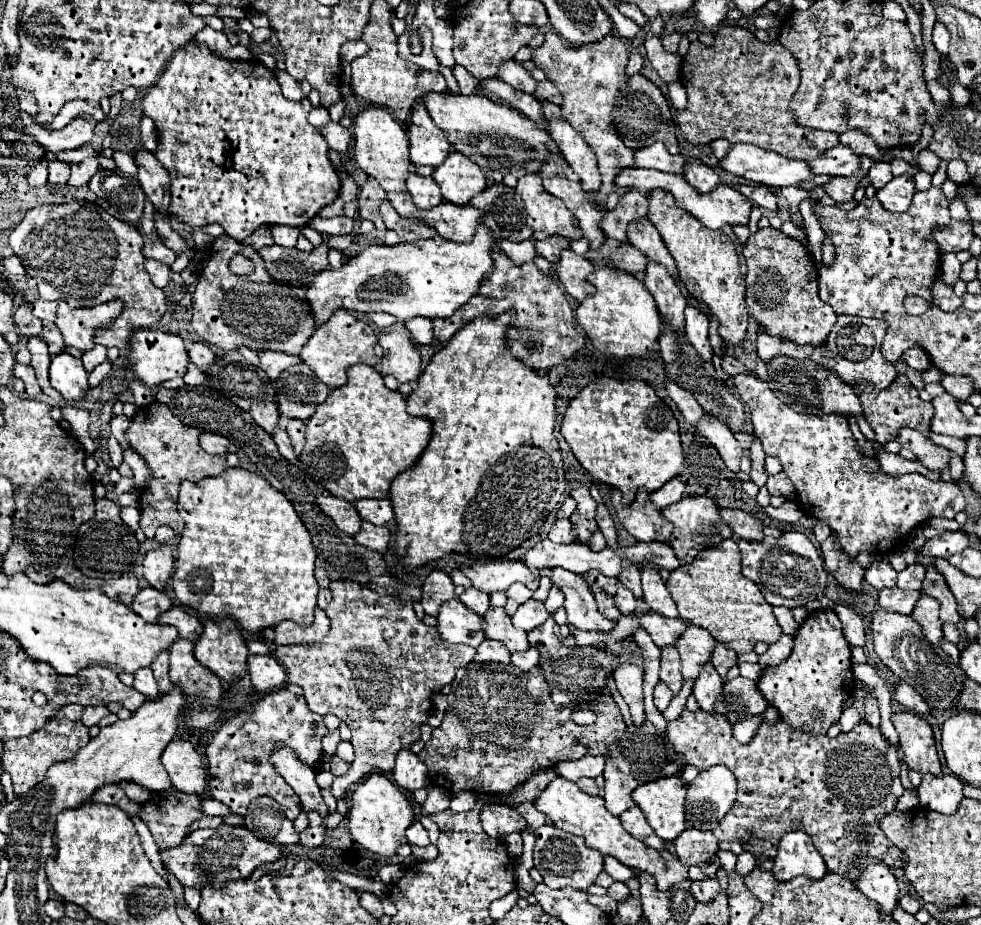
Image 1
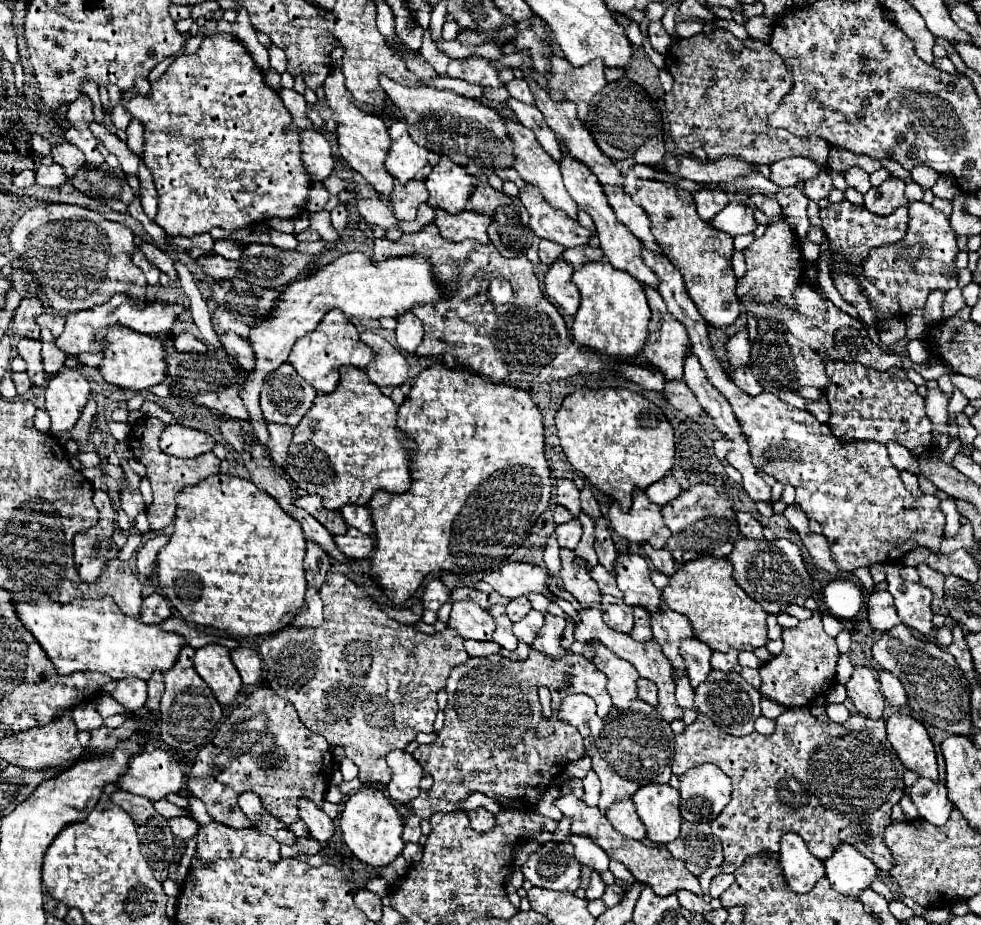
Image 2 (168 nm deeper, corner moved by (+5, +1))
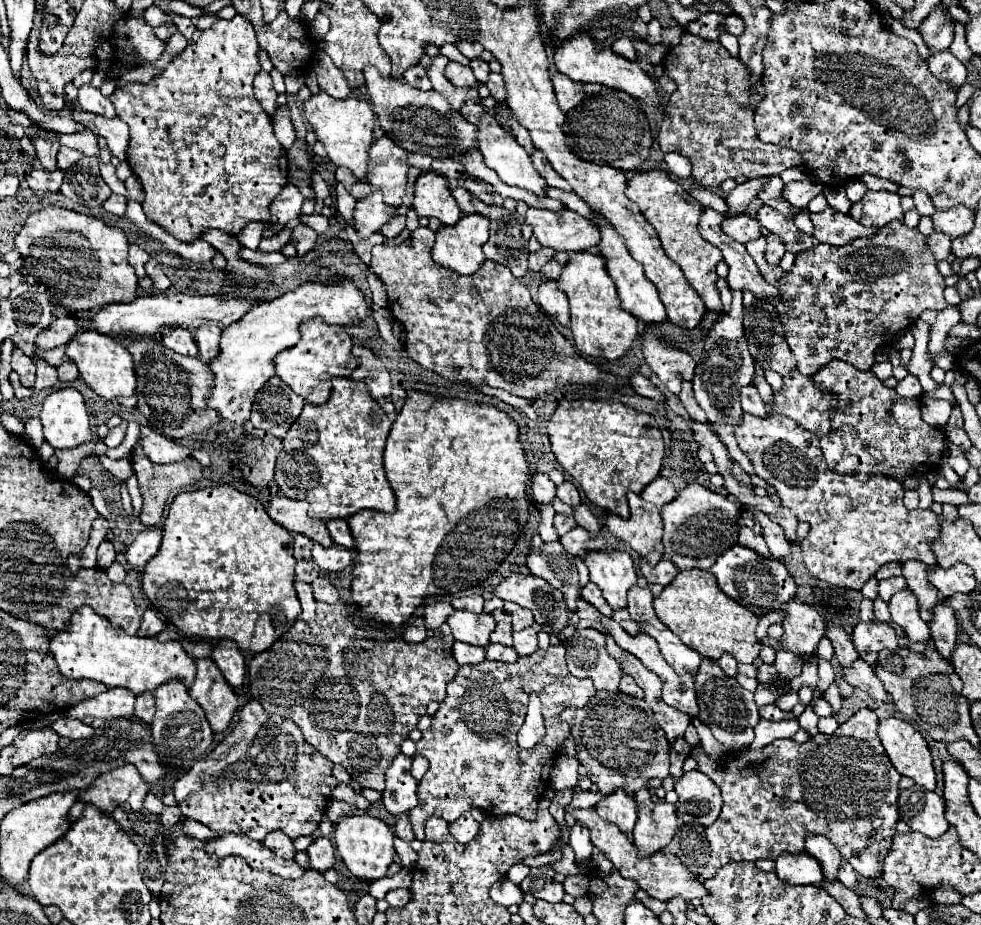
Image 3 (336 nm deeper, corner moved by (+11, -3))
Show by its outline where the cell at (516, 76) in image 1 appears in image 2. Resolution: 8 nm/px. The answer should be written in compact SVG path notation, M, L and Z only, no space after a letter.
M484 57L452 59L446 75L456 77L456 79L466 79L468 83L474 83L480 87L492 87L492 85L502 87L502 83L498 81L498 71L492 69L488 59L484 59Z

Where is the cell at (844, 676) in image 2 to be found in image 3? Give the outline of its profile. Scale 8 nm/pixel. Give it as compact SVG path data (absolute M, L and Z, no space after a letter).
M832 683L826 691L824 691L824 697L828 699L828 703L834 707L834 713L838 713L840 709L840 703L842 703L842 697L840 697L840 689L836 683Z

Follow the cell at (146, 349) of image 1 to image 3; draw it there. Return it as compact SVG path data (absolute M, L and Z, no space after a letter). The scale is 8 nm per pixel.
M80 331L76 333L66 349L66 355L78 365L80 375L88 383L92 391L96 391L104 399L114 399L114 397L128 397L136 393L136 367L134 367L134 357L132 353L120 343L120 339L102 335L96 331Z

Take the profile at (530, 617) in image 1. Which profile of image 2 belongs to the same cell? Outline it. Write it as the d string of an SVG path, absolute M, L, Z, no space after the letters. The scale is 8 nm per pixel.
M530 611L522 621L514 623L514 635L524 641L526 645L532 645L534 643L534 637L538 635L540 627L542 627L542 621L544 621L544 615L540 611Z

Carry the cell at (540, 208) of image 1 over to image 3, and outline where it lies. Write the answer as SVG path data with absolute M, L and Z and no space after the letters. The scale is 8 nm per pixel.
M534 209L526 211L526 223L532 227L534 237L542 247L550 247L554 251L586 251L600 241L598 229L584 217L574 211L548 211Z

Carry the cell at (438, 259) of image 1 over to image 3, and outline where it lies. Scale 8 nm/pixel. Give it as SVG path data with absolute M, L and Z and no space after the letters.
M348 275L330 277L324 283L304 283L298 289L284 293L272 301L262 301L254 305L240 321L224 329L220 339L220 357L212 361L210 369L214 371L214 393L208 401L210 407L218 409L224 419L230 419L236 425L250 421L250 411L254 395L258 389L274 375L276 365L274 357L300 341L300 325L306 319L322 317L332 325L358 325L370 313L364 293L356 287L356 281Z

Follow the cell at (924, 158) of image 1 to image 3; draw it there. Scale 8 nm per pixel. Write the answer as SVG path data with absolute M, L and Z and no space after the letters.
M918 189L918 191L914 191L914 205L916 205L916 209L918 209L918 213L920 215L932 215L936 209L934 209L934 205L932 205L932 199L928 197L928 193L924 193L922 189Z

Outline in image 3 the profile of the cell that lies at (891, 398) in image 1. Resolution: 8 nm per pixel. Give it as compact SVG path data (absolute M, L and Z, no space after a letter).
M830 361L814 377L814 385L826 393L834 393L838 407L832 409L832 431L820 439L820 449L828 467L842 475L852 475L860 481L868 479L868 473L884 473L892 477L892 471L906 475L924 475L940 467L940 457L944 449L944 431L932 425L926 425L920 417L918 399L904 399L894 389L886 387L872 371L860 371L844 361Z

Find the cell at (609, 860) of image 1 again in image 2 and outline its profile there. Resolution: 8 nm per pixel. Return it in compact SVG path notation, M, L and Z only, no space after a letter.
M572 837L570 843L574 845L574 857L578 857L580 865L586 865L598 873L608 871L608 855L604 853L602 847L598 847L594 841L588 837Z

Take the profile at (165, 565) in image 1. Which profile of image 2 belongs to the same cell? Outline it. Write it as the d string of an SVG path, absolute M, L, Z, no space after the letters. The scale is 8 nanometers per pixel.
M156 535L150 537L138 551L136 551L136 565L138 565L138 573L148 577L154 567L156 567L156 555L158 551L168 543L168 535Z

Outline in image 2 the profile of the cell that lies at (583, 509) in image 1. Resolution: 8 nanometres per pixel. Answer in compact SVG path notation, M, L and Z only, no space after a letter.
M560 479L556 483L556 497L558 497L558 503L564 505L574 517L580 515L580 491L576 489L576 485L570 481L570 479Z

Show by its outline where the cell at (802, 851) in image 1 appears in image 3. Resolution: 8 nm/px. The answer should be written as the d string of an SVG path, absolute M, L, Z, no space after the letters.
M782 853L776 859L776 875L788 885L818 885L824 881L820 863L808 853Z

